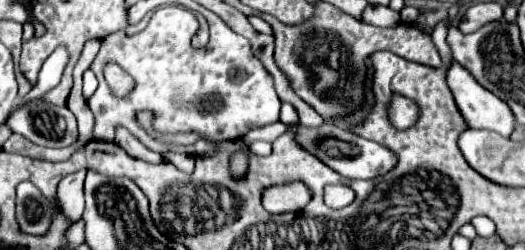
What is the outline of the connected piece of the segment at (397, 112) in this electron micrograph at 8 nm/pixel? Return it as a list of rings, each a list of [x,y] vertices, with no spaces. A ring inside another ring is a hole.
[[[392,93],[390,101],[386,105],[386,111],[388,111],[388,119],[390,119],[392,127],[398,131],[412,127],[418,119],[418,105],[400,93]]]

